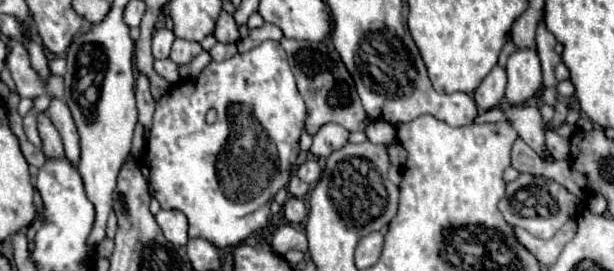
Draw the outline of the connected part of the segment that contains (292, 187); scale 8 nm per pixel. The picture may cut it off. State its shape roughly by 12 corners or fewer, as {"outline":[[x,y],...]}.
{"outline":[[298,176],[290,178],[288,192],[296,198],[304,198],[310,192],[310,184]]}

